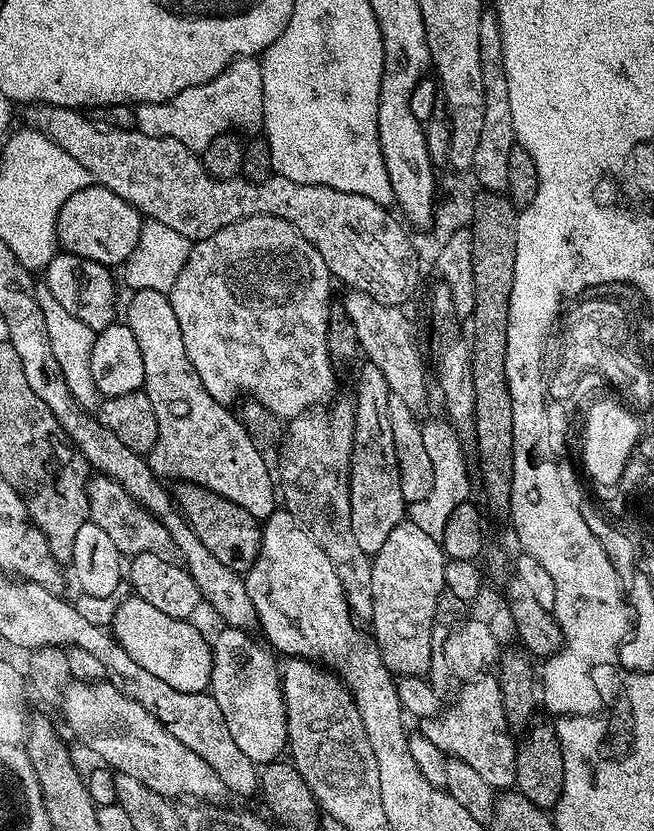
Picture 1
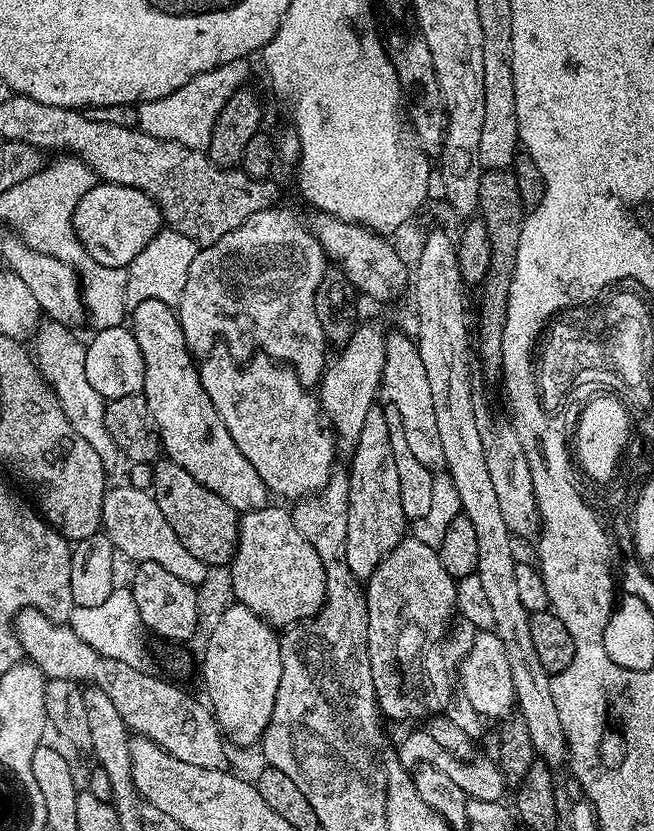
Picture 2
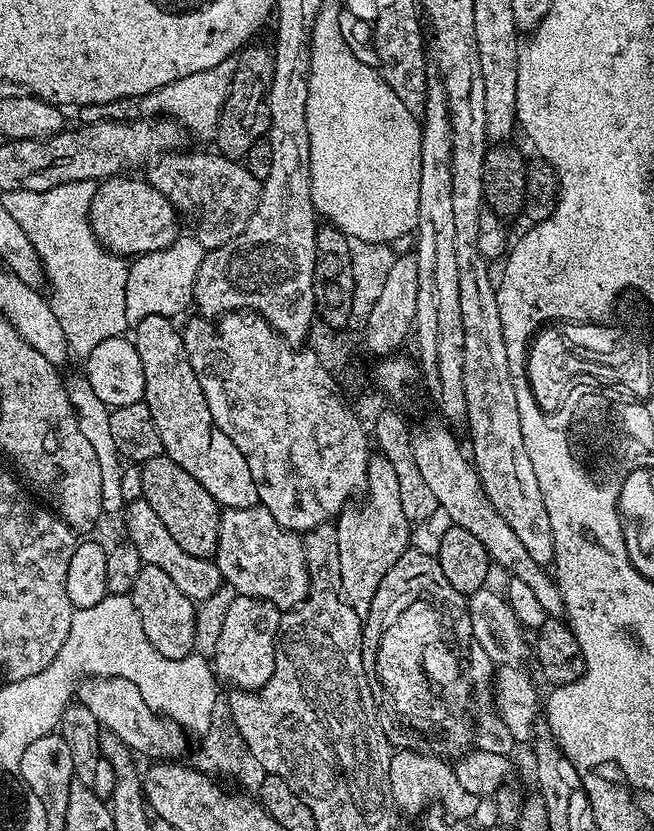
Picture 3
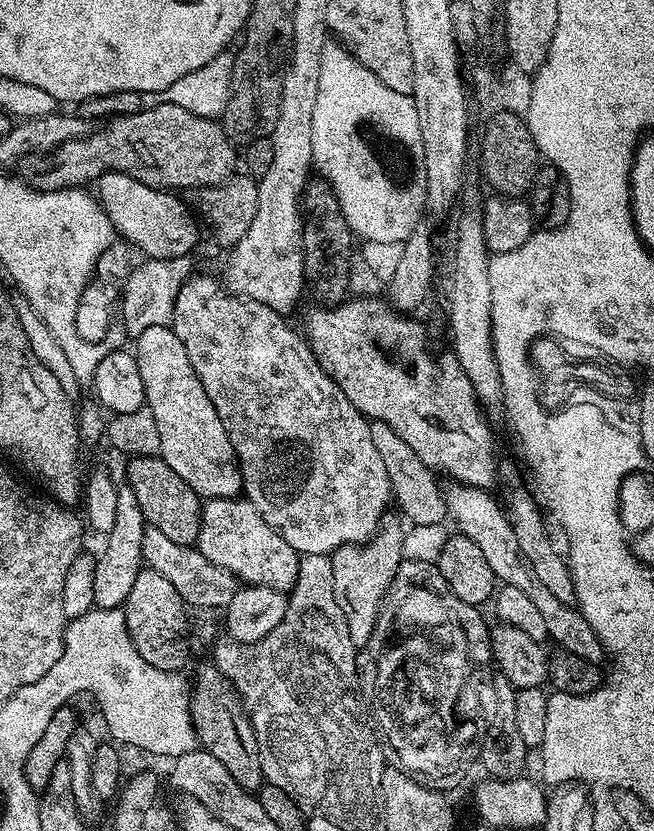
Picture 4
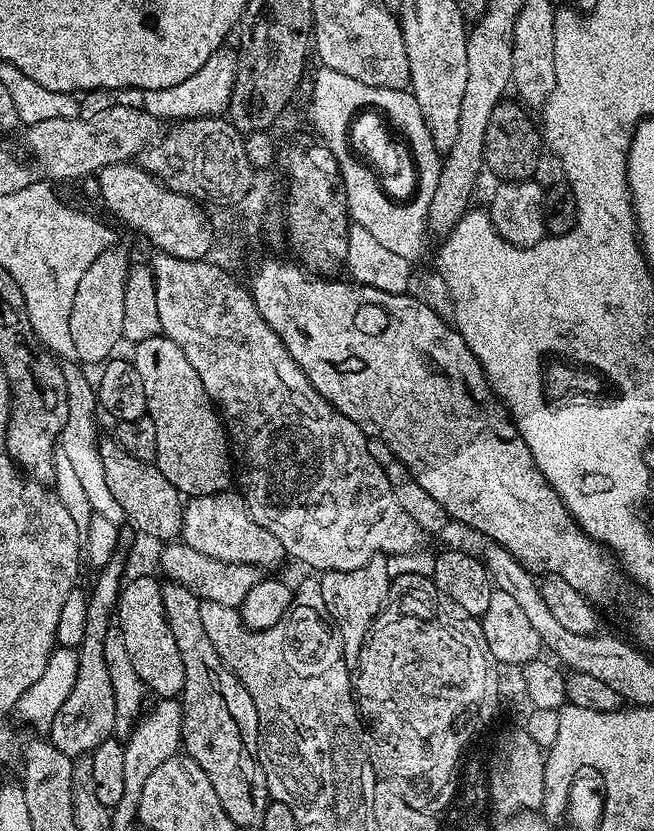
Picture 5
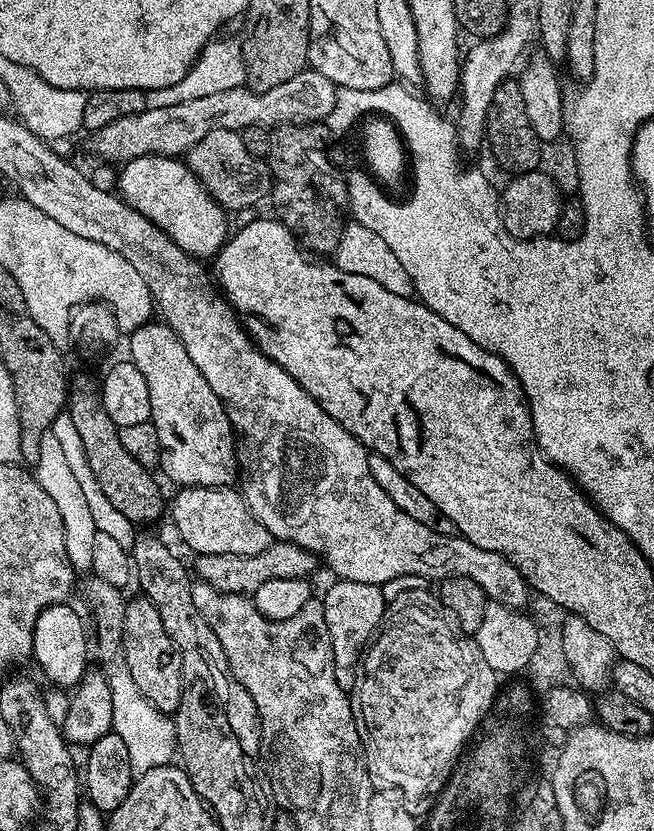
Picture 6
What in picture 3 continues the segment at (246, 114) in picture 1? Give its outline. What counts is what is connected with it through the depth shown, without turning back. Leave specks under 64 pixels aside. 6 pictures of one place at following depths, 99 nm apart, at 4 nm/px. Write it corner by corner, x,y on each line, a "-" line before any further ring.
235,59
218,62
210,70
190,74
190,78
178,78
150,94
139,97
140,111
148,118
167,118
176,121
189,137
196,140
215,141
218,118
228,97
228,91
236,69

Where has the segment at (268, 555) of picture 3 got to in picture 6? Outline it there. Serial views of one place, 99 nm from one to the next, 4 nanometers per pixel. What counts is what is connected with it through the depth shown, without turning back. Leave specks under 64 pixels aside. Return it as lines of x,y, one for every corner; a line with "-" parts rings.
235,487
230,488
180,488
177,496
170,500
170,516
176,523
176,532
180,540
192,551
192,554
262,554
262,550
269,548
274,537
268,533
266,526
252,516
252,511
244,504
244,497

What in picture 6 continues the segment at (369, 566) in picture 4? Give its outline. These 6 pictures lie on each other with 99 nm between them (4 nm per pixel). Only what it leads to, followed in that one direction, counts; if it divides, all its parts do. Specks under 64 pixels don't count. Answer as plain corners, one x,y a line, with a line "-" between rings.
337,579
332,583
336,584
329,586
328,593
325,594
324,600
322,599
322,607
326,618
326,626
330,630
330,642
334,654
334,678
338,678
338,686
342,686
345,690
352,690
358,684
358,673
362,668
362,653
369,647
370,641
379,629
384,616
386,601
381,585
342,579

